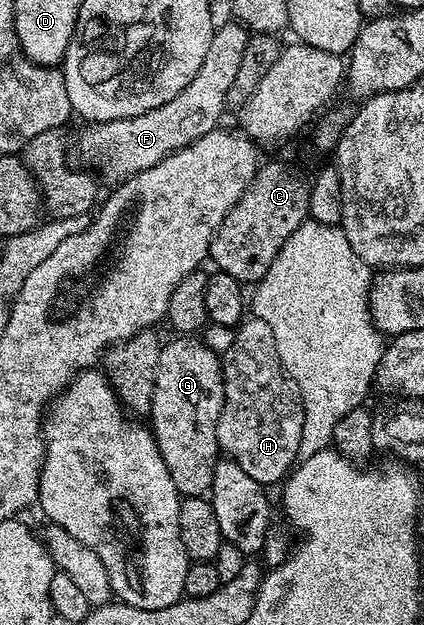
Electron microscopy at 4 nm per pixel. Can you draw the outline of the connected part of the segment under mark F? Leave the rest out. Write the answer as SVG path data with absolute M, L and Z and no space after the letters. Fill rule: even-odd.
M232 22L225 23L222 27L220 24L214 30L211 37L211 49L207 49L207 57L203 57L203 65L199 65L199 73L195 73L195 77L191 77L191 85L187 85L187 89L175 93L175 97L171 97L171 101L159 105L159 109L139 113L139 117L85 125L85 128L77 135L78 160L76 159L76 162L82 168L96 173L102 180L105 178L109 185L116 185L124 183L129 176L139 173L143 169L151 169L151 165L159 165L159 161L163 161L171 153L191 145L199 137L218 130L220 123L217 122L220 121L221 114L227 111L227 93L239 73L239 64L243 61L243 52L247 50L247 41L251 34L244 22Z

